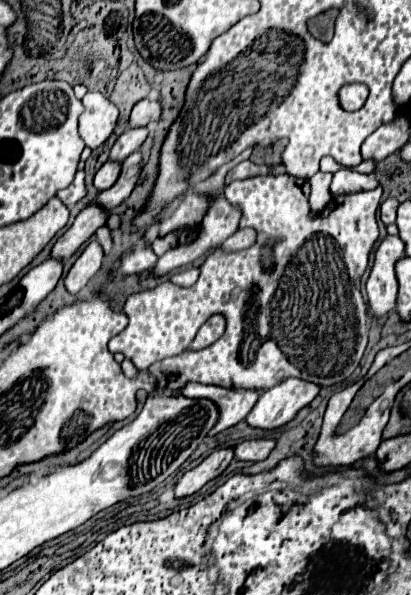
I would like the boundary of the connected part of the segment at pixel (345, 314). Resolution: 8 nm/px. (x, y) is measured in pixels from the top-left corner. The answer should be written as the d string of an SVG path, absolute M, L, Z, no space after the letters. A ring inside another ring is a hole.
M258 174L228 184L224 196L242 212L238 227L256 227L256 242L240 252L224 252L222 248L212 250L200 268L202 272L198 282L190 288L180 288L168 280L152 290L132 294L122 308L130 322L118 336L118 340L110 340L108 344L108 350L112 354L122 352L128 358L120 364L124 374L135 377L138 370L146 370L150 366L148 372L158 378L160 390L178 390L184 388L186 382L260 392L280 384L286 378L308 380L322 388L344 382L358 368L368 344L370 324L366 304L360 294L360 278L368 266L372 246L378 240L376 210L382 198L382 188L378 186L368 192L338 196L314 220L310 218L308 194L308 180L300 180L290 174ZM270 238L280 238L280 242L274 246L274 268L270 272L264 272L260 252ZM218 312L226 318L224 336L204 350L182 354L194 340L198 328L208 320L208 316Z

